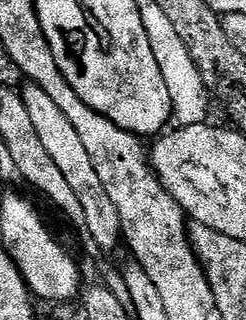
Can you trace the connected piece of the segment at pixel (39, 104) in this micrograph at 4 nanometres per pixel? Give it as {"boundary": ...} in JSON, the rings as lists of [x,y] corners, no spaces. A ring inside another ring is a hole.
{"boundary":[[[25,83],[19,89],[19,93],[22,102],[26,102],[26,110],[30,113],[34,131],[38,133],[42,147],[50,154],[50,159],[58,165],[58,170],[62,170],[66,183],[74,189],[78,203],[82,205],[82,215],[86,217],[84,228],[90,230],[90,235],[93,236],[94,242],[98,242],[101,253],[107,254],[114,251],[116,247],[121,247],[122,222],[118,218],[118,210],[106,195],[102,181],[94,171],[94,162],[89,152],[84,149],[74,126],[67,120],[66,114],[62,114],[62,110],[58,110],[58,106],[42,91],[42,86]]]}

